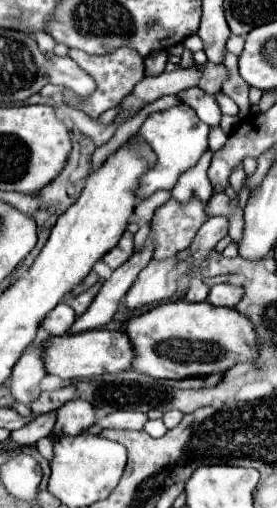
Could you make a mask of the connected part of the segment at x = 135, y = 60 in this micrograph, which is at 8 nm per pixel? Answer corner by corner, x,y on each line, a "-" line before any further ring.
123,46
121,50
115,50
115,52
107,54
107,56
89,56
89,54
81,52
81,50
69,50
69,56
71,56
83,70
87,70
87,72
95,78
97,90
95,90
95,94
93,94
91,98
87,98
87,100
75,96
71,90
65,90
63,94
67,96
69,102
81,102
81,110
83,110
85,114
89,114
91,118
99,118
105,110
109,110
109,108
113,108
113,106
119,106
121,100
123,100
127,94
131,94
131,90
145,78
143,58
139,58
139,54
137,54
135,50
131,50
131,48
127,48
127,46

